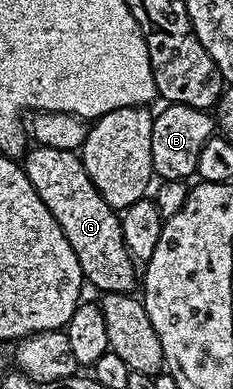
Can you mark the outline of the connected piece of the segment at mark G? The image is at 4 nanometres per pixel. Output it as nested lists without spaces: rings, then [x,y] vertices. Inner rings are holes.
[[[33,146],[23,157],[23,167],[31,186],[35,186],[35,194],[43,198],[43,206],[51,210],[63,234],[67,234],[67,242],[71,242],[71,250],[75,250],[75,258],[79,258],[82,277],[88,283],[90,280],[101,294],[132,293],[133,287],[139,284],[139,268],[125,249],[121,216],[118,209],[103,202],[99,190],[95,190],[91,178],[87,178],[80,155],[71,150]]]

